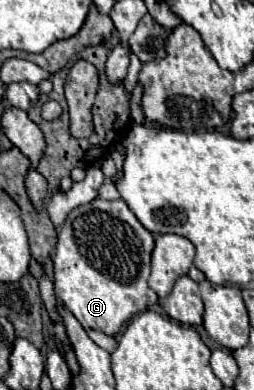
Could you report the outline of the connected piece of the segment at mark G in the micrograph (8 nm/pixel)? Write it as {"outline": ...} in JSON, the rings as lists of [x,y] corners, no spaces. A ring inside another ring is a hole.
{"outline":[[[94,199],[84,207],[76,207],[58,233],[54,255],[56,297],[84,329],[116,335],[132,315],[158,301],[158,295],[148,287],[152,249],[154,235],[122,199]]]}

